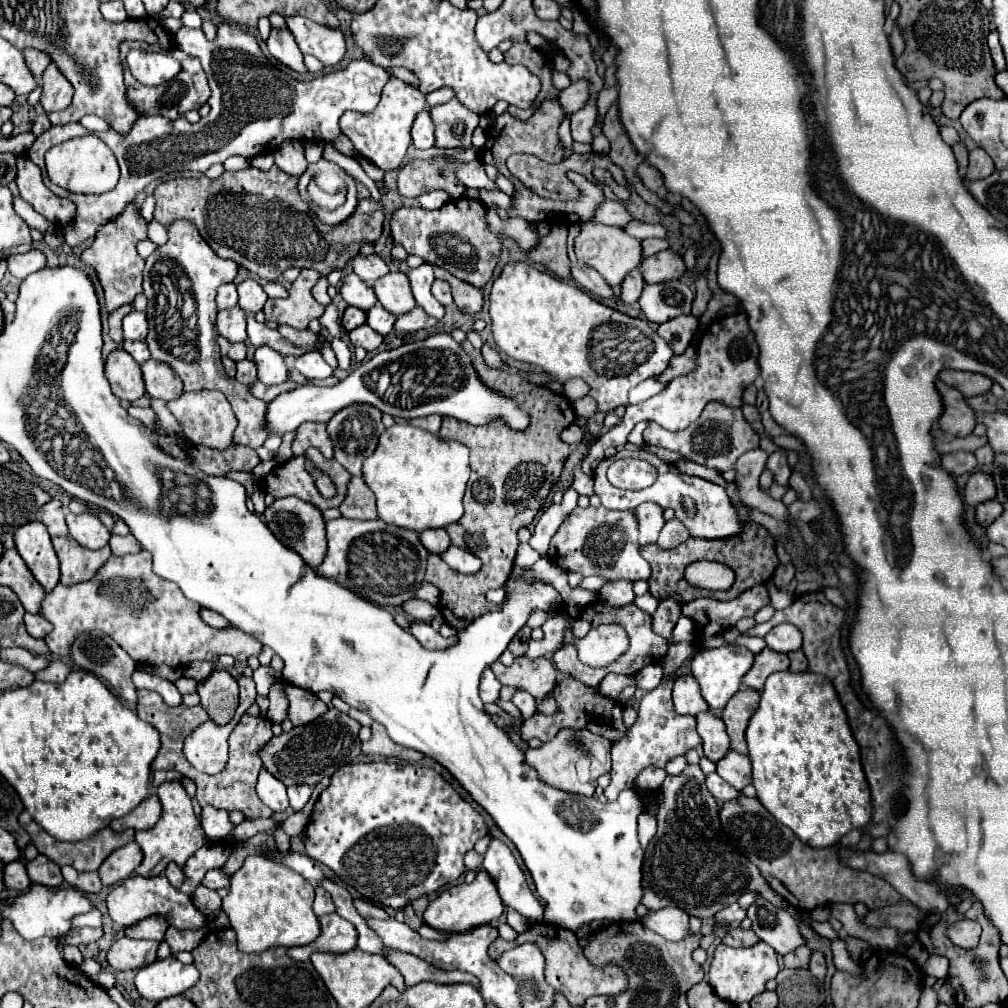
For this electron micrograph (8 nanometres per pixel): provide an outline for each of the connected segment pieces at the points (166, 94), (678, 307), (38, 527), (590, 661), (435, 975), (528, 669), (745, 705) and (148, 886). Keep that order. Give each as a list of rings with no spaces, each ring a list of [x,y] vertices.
[[[174,48],[174,58],[178,58],[182,62],[182,70],[176,78],[172,78],[168,84],[160,84],[160,86],[144,86],[140,82],[136,82],[132,76],[126,76],[126,98],[128,104],[144,116],[164,116],[164,118],[180,118],[184,112],[188,110],[198,110],[204,102],[208,102],[210,98],[210,86],[206,80],[206,74],[200,66],[200,62],[196,62],[194,58],[188,58],[188,54],[184,54],[180,48]]]
[[[682,280],[646,284],[640,296],[640,308],[650,322],[662,324],[680,314],[690,314],[694,292]]]
[[[28,522],[14,532],[14,542],[38,584],[44,590],[52,590],[60,582],[60,568],[46,526],[42,522]]]
[[[602,624],[583,638],[572,638],[572,632],[568,628],[568,634],[564,638],[566,642],[576,642],[578,657],[581,662],[590,667],[604,667],[616,661],[629,646],[629,638],[625,630],[615,624]]]
[[[388,950],[386,958],[400,970],[400,974],[404,976],[406,984],[412,986],[412,984],[418,984],[418,982],[424,982],[424,980],[430,980],[430,982],[436,982],[436,984],[448,984],[448,982],[468,982],[468,984],[474,984],[476,988],[478,986],[478,978],[468,974],[468,972],[460,972],[460,970],[440,970],[416,956],[410,956],[410,954],[400,954],[400,952],[394,952],[394,950]]]
[[[518,656],[508,668],[502,662],[494,662],[490,668],[504,686],[518,686],[520,690],[530,692],[536,700],[548,696],[556,686],[556,668],[546,658],[530,660],[526,656]]]
[[[750,688],[748,690],[738,690],[730,698],[730,702],[726,704],[726,708],[722,712],[726,732],[728,732],[730,740],[732,740],[732,750],[736,750],[740,754],[748,752],[744,732],[746,732],[748,720],[758,710],[758,704],[760,704],[760,692],[750,690]]]
[[[162,875],[151,878],[130,876],[128,880],[118,884],[116,888],[112,888],[112,892],[106,898],[110,918],[124,928],[128,928],[128,926],[132,926],[132,924],[136,924],[148,916],[164,916],[168,920],[168,924],[172,924],[180,930],[184,930],[184,928],[194,930],[194,928],[206,926],[206,918],[194,908],[192,900],[183,898],[183,893],[167,883],[168,879]]]

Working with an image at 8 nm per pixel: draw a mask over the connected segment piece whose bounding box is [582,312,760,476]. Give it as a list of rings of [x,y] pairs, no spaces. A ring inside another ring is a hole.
[[[734,314],[734,316],[720,316],[716,318],[698,344],[698,366],[692,374],[674,378],[668,384],[668,390],[664,394],[658,394],[656,398],[650,398],[640,404],[628,404],[626,414],[620,420],[618,426],[614,426],[610,432],[606,432],[602,438],[592,442],[592,448],[588,456],[582,462],[582,472],[592,476],[596,466],[604,460],[604,450],[612,444],[626,444],[628,434],[640,420],[652,420],[660,424],[666,430],[684,430],[688,428],[704,410],[704,406],[712,400],[724,402],[728,406],[742,406],[742,392],[746,386],[756,382],[760,376],[758,366],[758,344],[754,338],[754,332],[748,326],[748,314]],[[602,440],[602,442],[600,442]]]

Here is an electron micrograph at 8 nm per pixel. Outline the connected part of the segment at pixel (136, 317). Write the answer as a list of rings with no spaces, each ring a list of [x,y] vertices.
[[[132,310],[126,318],[124,318],[124,338],[126,340],[144,340],[148,334],[148,322],[146,322],[146,314]]]

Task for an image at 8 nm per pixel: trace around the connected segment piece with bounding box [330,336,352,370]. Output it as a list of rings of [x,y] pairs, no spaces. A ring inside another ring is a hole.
[[[334,338],[332,340],[332,350],[334,350],[334,354],[336,354],[336,358],[338,358],[338,364],[340,364],[340,368],[348,368],[350,366],[350,358],[352,358],[352,352],[350,352],[350,348],[348,348],[348,344],[346,344],[346,340],[344,338]]]

